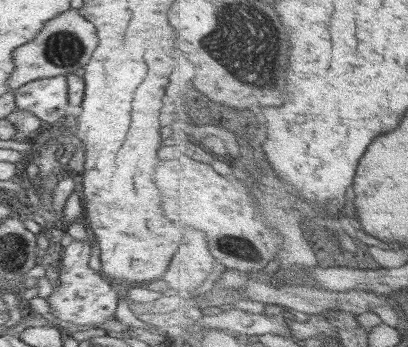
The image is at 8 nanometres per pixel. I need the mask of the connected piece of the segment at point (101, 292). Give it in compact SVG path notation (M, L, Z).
M73 240L64 247L60 258L60 285L51 289L51 295L45 300L49 303L49 312L63 321L71 322L82 328L97 327L108 317L114 317L118 297L109 284L100 280L99 274L87 265L89 259L89 243Z

